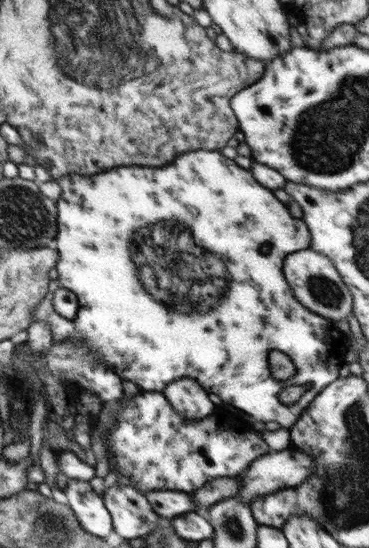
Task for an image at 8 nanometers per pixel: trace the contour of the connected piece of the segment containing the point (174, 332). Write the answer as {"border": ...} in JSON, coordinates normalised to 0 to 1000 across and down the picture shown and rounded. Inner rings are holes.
{"border":[[[542,270],[531,276],[507,276],[504,279],[488,281],[474,286],[469,296],[436,307],[404,307],[398,301],[328,303],[328,307],[306,307],[306,310],[271,314],[252,321],[225,321],[203,316],[179,318],[154,327],[154,332],[165,338],[168,352],[165,361],[152,367],[154,432],[149,432],[141,451],[154,456],[154,464],[160,464],[160,476],[154,476],[149,485],[157,496],[157,507],[149,515],[136,515],[130,518],[125,542],[106,551],[103,560],[87,566],[87,588],[125,588],[133,591],[144,613],[141,620],[146,624],[165,624],[168,620],[211,620],[211,624],[228,624],[228,628],[252,641],[252,648],[257,648],[263,655],[285,659],[285,666],[309,672],[312,679],[317,679],[333,693],[358,693],[366,701],[374,701],[382,706],[377,714],[382,717],[404,714],[436,717],[450,701],[472,693],[485,693],[488,690],[523,690],[523,693],[531,693],[564,717],[588,719],[607,735],[626,737],[648,750],[686,759],[696,766],[702,777],[721,770],[740,768],[753,770],[764,781],[772,779],[783,783],[799,774],[799,768],[816,759],[816,754],[837,741],[837,735],[875,712],[875,708],[889,701],[905,699],[908,693],[919,693],[919,672],[935,664],[940,642],[951,633],[949,617],[919,604],[905,586],[875,580],[862,573],[848,573],[848,569],[837,569],[832,562],[821,562],[821,558],[794,544],[789,526],[778,522],[778,515],[772,515],[772,507],[767,507],[767,496],[762,496],[762,485],[767,485],[772,467],[840,453],[843,427],[837,427],[827,405],[810,401],[810,398],[794,398],[794,394],[783,391],[778,376],[772,376],[767,369],[756,369],[756,365],[751,365],[751,361],[745,361],[745,358],[710,336],[702,336],[678,310],[659,310],[656,305],[648,305],[648,301],[631,296],[631,290],[610,286],[596,276],[561,276],[558,272]],[[537,449],[556,453],[556,456],[566,456],[566,460],[577,460],[575,467],[604,471],[604,474],[615,478],[615,485],[610,485],[593,471],[585,471],[588,500],[577,502],[583,496],[575,495],[572,498],[572,487],[566,487],[564,480],[556,476],[553,460]],[[160,526],[192,529],[211,544],[211,564],[198,584],[173,582],[149,569],[141,547],[149,533],[154,533]],[[734,639],[762,639],[767,646],[780,650],[794,664],[805,668],[805,682],[794,684],[794,688],[778,692],[772,697],[751,695],[740,690],[740,686],[734,686],[734,675],[729,673],[729,646]],[[778,704],[832,704],[832,712],[827,712],[827,717],[810,730],[786,739],[775,739],[756,732],[756,719],[762,719],[767,710]]]}

